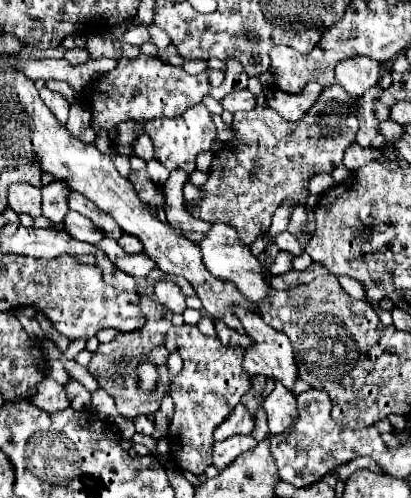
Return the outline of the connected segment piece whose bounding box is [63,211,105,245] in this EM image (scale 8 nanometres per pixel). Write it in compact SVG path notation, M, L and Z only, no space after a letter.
M75 211L67 213L63 225L65 225L65 231L77 241L85 241L85 243L93 243L95 245L105 237L103 231L99 231L87 217L83 217L83 215L75 213Z

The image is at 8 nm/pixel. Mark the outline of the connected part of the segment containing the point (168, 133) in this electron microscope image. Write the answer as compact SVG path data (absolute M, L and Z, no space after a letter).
M203 103L187 109L181 117L175 119L153 119L145 123L147 135L151 137L153 145L155 145L155 157L161 161L161 165L167 171L175 171L175 169L183 169L185 173L193 173L195 171L195 157L201 151L211 149L211 143L215 141L215 125L211 121L211 113L207 111L207 107Z

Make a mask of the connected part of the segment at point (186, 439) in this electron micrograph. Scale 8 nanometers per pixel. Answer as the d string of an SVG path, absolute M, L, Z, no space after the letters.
M193 325L171 327L165 335L165 347L177 351L183 359L181 373L173 379L171 397L175 413L169 425L171 457L183 471L201 475L211 465L213 431L239 405L241 397L251 389L251 377L243 371L243 349L223 347L219 339L203 335Z

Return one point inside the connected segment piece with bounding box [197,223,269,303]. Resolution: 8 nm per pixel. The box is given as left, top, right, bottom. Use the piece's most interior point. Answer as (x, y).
(224, 255)

